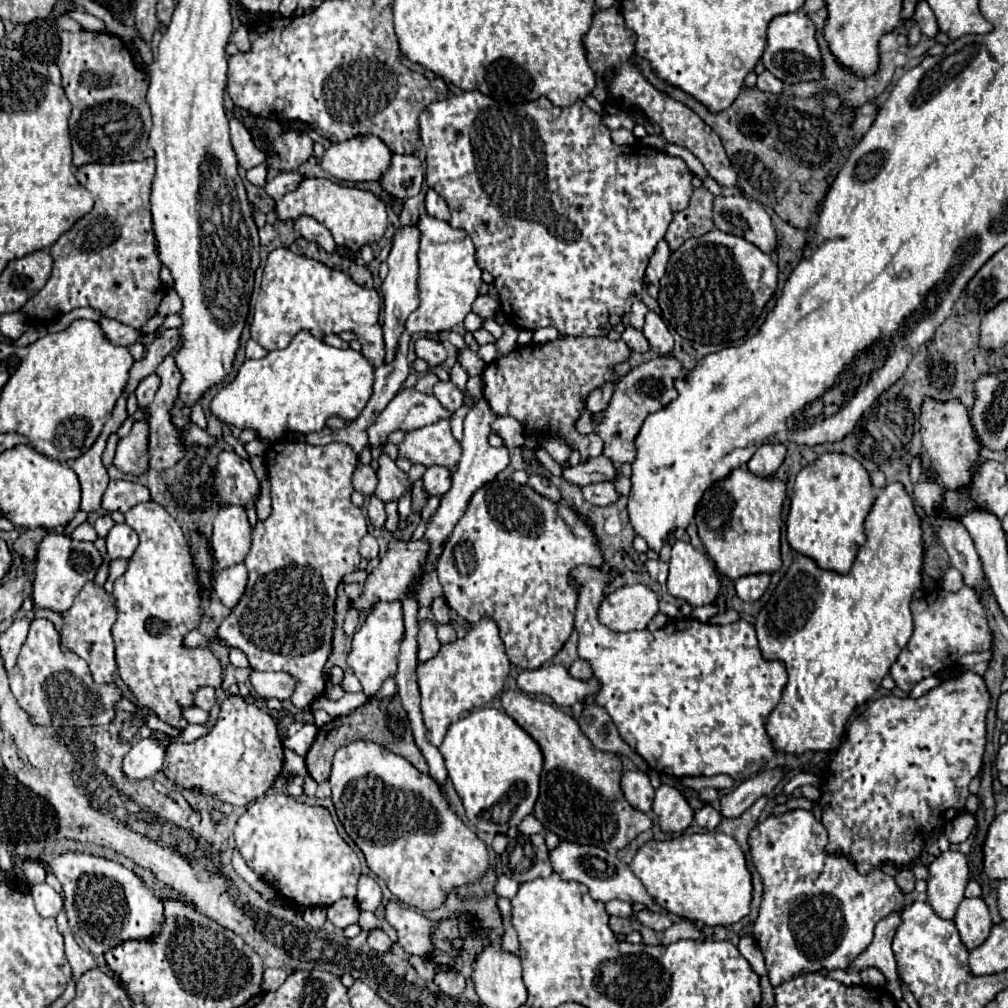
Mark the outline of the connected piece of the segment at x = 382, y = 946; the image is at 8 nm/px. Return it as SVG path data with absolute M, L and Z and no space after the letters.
M375 928L375 930L369 932L367 944L369 944L369 948L373 948L375 952L387 952L387 950L391 950L391 946L393 946L393 942L389 940L389 936L387 936L383 930L379 930L379 928Z

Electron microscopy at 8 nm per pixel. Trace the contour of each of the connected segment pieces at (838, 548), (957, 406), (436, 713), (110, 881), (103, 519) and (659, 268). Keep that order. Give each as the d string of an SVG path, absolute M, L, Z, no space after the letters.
M827 452L807 464L795 478L791 510L787 516L787 540L793 550L813 558L821 568L839 574L849 572L859 544L865 544L865 516L877 498L869 472L853 456Z
M923 400L921 402L921 438L925 454L931 460L931 468L947 490L967 488L979 468L979 442L969 422L969 412L959 400Z
M489 616L481 618L475 624L469 624L465 638L441 644L437 656L419 662L417 682L421 690L421 712L427 728L427 740L433 746L441 746L449 724L457 722L463 710L475 710L489 704L501 692L509 670L511 664L499 636L499 628Z
M63 852L51 860L49 868L63 886L65 910L67 910L71 930L75 936L79 936L85 942L85 946L89 948L89 952L93 956L101 956L107 950L111 950L117 944L123 944L127 940L153 940L161 934L161 926L165 920L161 898L155 896L153 890L135 872L131 872L123 864L93 856L93 854L85 854L85 852Z
M101 514L97 520L95 520L95 530L97 530L97 534L101 536L101 538L105 538L107 534L109 534L109 530L113 528L113 518L109 516L109 514Z
M661 240L649 260L649 266L647 266L647 274L645 274L645 284L659 284L661 276L665 274L665 268L667 268L667 260L671 256L671 250L669 250L669 244L665 240Z

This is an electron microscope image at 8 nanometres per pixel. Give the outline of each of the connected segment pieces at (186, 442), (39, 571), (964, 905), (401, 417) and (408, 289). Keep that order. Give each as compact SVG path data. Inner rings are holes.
M169 354L169 356L161 362L156 370L156 374L159 374L159 378L161 378L161 386L159 386L159 390L157 390L157 394L155 394L155 400L147 406L147 414L145 414L145 410L137 408L137 412L133 414L133 420L147 420L147 424L149 424L149 466L155 468L155 470L165 470L165 468L177 464L177 462L187 454L189 446L193 446L193 444L213 446L215 442L213 442L213 438L211 438L205 430L201 430L199 426L193 426L193 424L191 424L185 432L181 432L181 430L177 430L177 428L173 426L173 422L171 422L171 412L169 412L169 410L173 408L173 404L175 404L175 400L177 400L177 390L179 390L179 382L181 382L181 374L179 374L179 370L177 370L177 366L175 366L173 354Z
M51 530L43 536L37 550L35 582L33 582L33 602L39 608L49 608L55 612L65 612L71 608L77 592L95 578L97 568L103 564L103 556L93 546L93 542L75 542L67 538L61 530Z
M963 898L957 908L955 924L967 950L981 946L991 930L991 916L983 898Z
M415 388L403 390L387 404L387 408L377 416L375 424L367 430L369 444L383 446L385 438L393 430L409 432L451 416L453 412L443 408L433 394L423 394Z
M409 224L409 226L397 228L393 238L391 238L391 250L389 250L389 256L387 256L389 274L387 274L387 278L383 280L383 286L381 286L383 302L385 302L385 320L383 320L383 334L385 334L385 342L387 342L387 358L385 358L385 362L393 360L393 356L397 352L399 336L405 330L405 320L419 304L419 298L417 298L419 238L421 238L421 232L419 232L417 224Z

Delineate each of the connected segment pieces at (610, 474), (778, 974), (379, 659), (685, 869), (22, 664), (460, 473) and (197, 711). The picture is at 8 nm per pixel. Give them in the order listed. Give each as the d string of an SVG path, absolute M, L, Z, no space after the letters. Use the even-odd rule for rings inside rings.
M595 456L593 460L583 460L579 462L575 468L569 466L569 462L561 464L563 468L563 478L571 484L577 486L585 486L585 484L593 484L593 482L603 482L603 480L613 480L615 474L619 472L613 462L607 456Z
M791 810L779 818L767 818L759 822L749 834L751 864L763 880L763 898L759 916L753 922L753 938L765 956L769 982L779 986L793 980L799 974L819 972L827 974L835 968L847 968L873 940L877 920L903 908L905 894L897 886L895 878L883 870L861 874L855 864L845 856L833 856L825 850L829 842L825 826L807 810Z
M379 602L373 608L373 612L367 616L363 626L353 634L347 664L353 670L353 674L359 678L359 682L363 684L363 692L367 696L373 696L387 678L395 676L399 644L403 640L403 634L405 634L403 610L399 602Z
M721 832L681 834L671 840L647 840L633 856L631 870L643 882L649 896L667 912L703 922L727 926L749 914L751 874L735 838Z
M47 618L31 620L29 636L19 652L15 668L7 676L17 704L29 714L29 722L35 726L105 726L113 722L117 702L123 698L123 690L117 682L97 684L93 680L85 660L73 656L73 652L61 644L61 634Z
M479 398L477 404L471 406L471 410L465 416L465 434L463 434L463 440L461 440L463 454L461 454L461 460L459 460L459 468L453 474L449 492L445 492L441 496L441 506L439 506L437 514L431 518L431 522L427 524L427 530L425 530L425 540L429 540L429 544L431 544L431 554L429 554L429 560L425 564L425 570L435 568L435 560L441 554L443 540L451 534L451 530L457 524L457 520L463 516L463 512L465 512L465 508L467 508L473 492L477 492L477 488L481 488L483 484L491 482L501 470L507 468L507 464L510 462L507 448L493 448L487 442L487 438L491 434L491 424L493 424L495 418L497 416L493 416L493 410L489 408L489 404L487 404L485 398Z
M199 706L185 708L185 720L189 720L191 724L203 724L203 722L207 722L207 718L209 718L209 714Z

